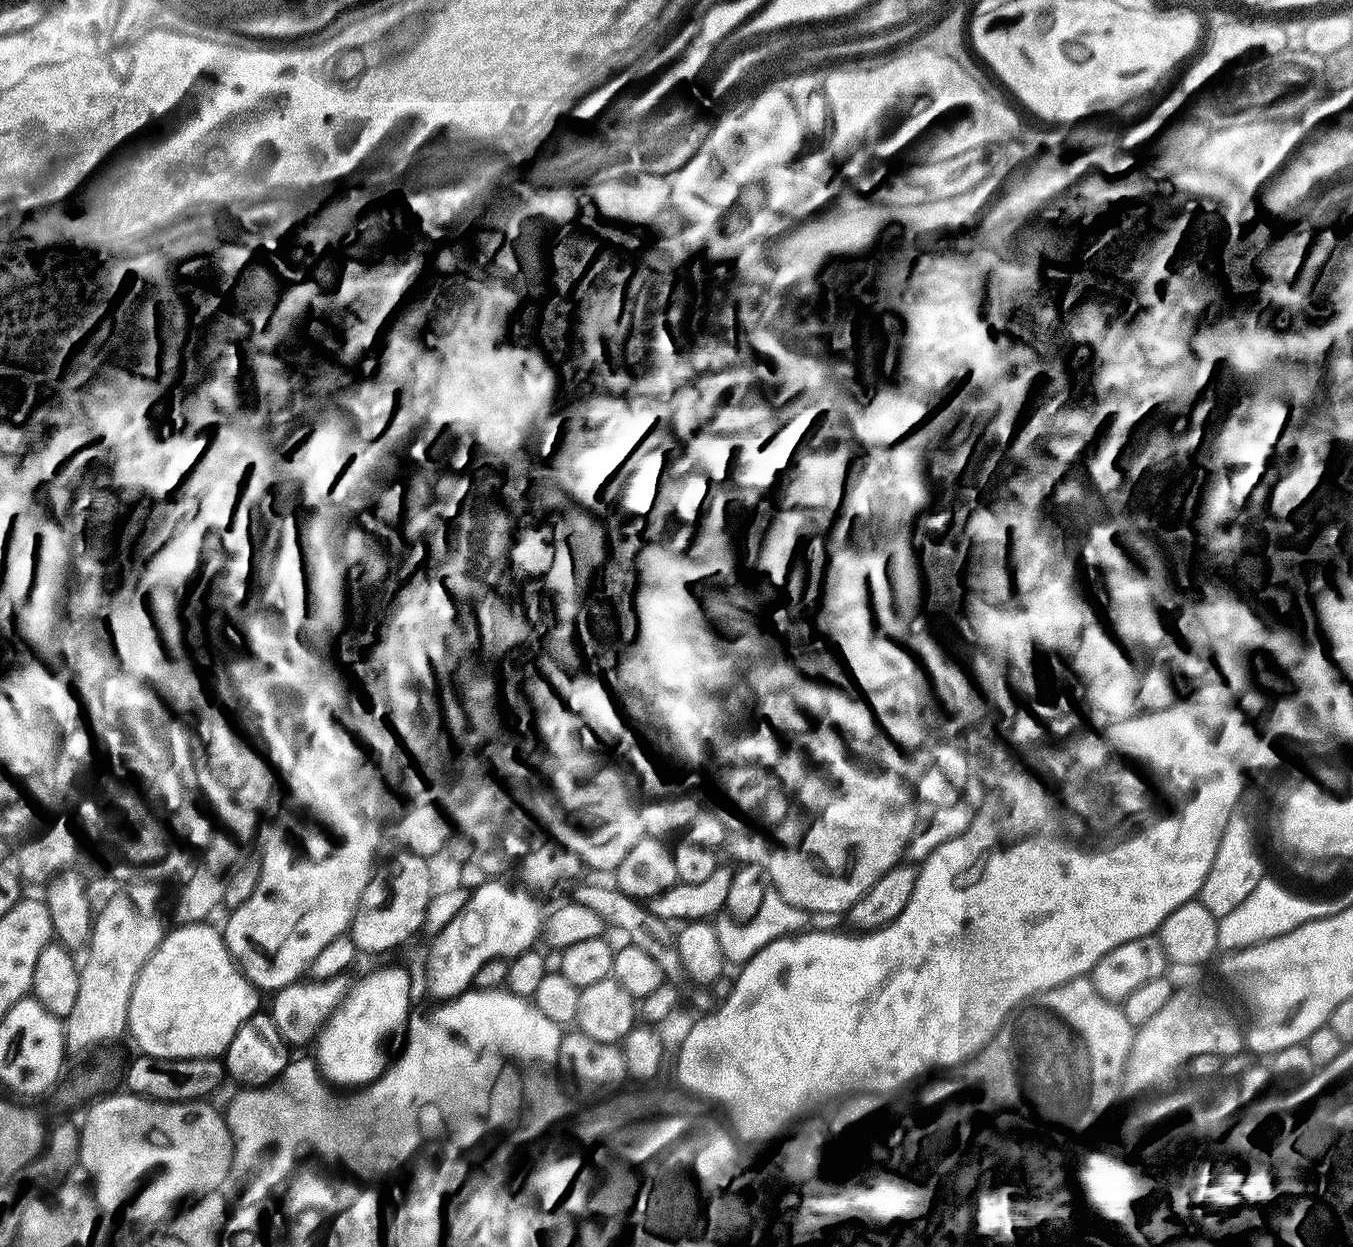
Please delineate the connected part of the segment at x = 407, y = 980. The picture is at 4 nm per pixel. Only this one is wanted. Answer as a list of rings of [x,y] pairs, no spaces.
[[[376,968],[368,972],[360,981],[349,987],[344,1001],[336,1007],[336,1013],[320,1029],[320,1035],[314,1041],[314,1059],[316,1067],[320,1069],[321,1076],[329,1084],[340,1090],[355,1090],[363,1088],[366,1084],[372,1084],[388,1068],[390,1055],[388,1047],[392,1040],[399,1041],[405,1035],[408,1027],[408,999],[412,996],[412,980],[404,968]]]

